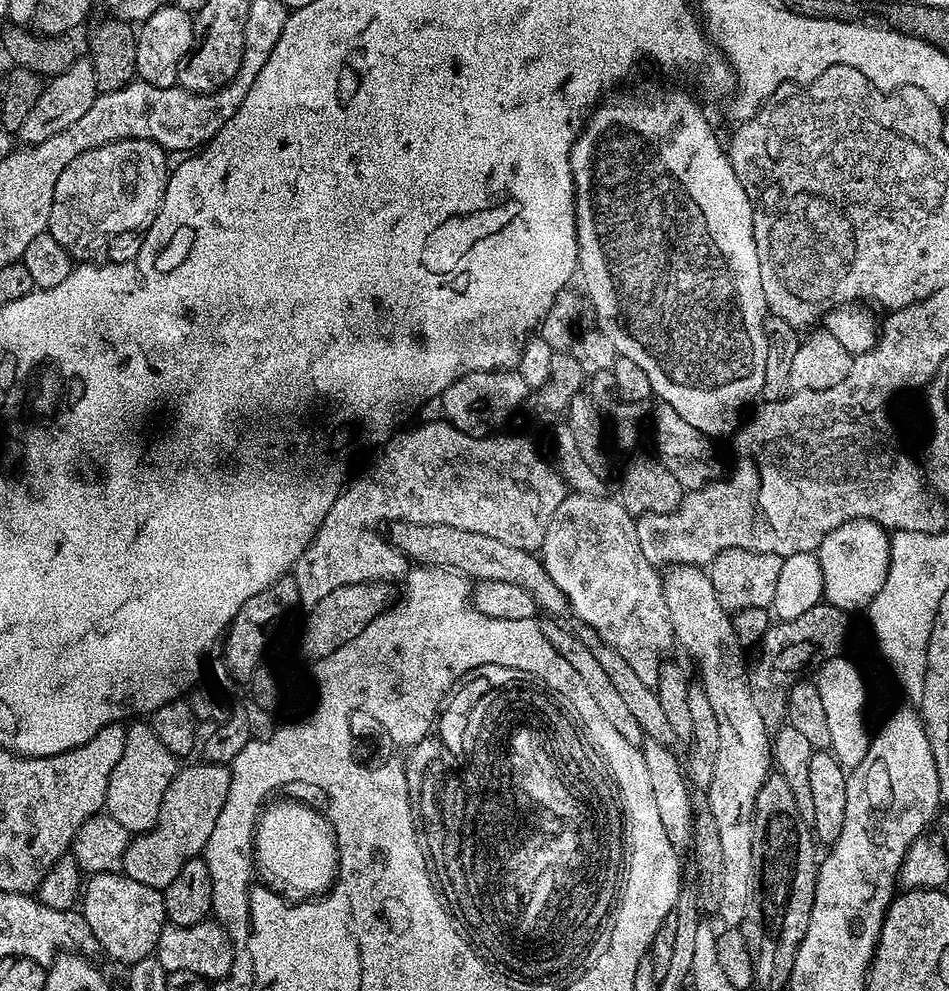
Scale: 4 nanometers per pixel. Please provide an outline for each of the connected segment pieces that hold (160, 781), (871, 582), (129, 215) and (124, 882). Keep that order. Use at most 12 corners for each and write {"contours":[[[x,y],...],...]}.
{"contours":[[[127,725],[104,808],[130,834],[156,824],[177,757]],[[830,530],[814,553],[827,603],[867,609],[886,582],[889,533]],[[85,147],[58,174],[46,231],[69,256],[143,229],[164,149]],[[120,872],[82,888],[99,951],[123,966],[153,955],[161,889]]]}

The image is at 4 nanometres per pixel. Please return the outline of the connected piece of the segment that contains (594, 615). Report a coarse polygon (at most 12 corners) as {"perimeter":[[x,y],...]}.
{"perimeter":[[569,491],[538,552],[571,615],[655,686],[662,580],[619,499]]}

